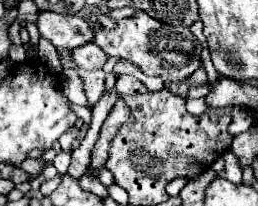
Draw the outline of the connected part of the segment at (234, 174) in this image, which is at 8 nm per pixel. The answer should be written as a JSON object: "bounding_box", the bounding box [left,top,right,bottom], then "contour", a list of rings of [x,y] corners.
{"bounding_box":[220,149,242,183],"contour":[[[228,149],[222,157],[224,157],[224,161],[226,161],[226,171],[224,171],[220,177],[228,179],[228,181],[232,181],[232,183],[240,183],[240,181],[242,181],[242,169],[240,169],[240,165],[236,165],[236,159],[232,157],[232,151]]]}

